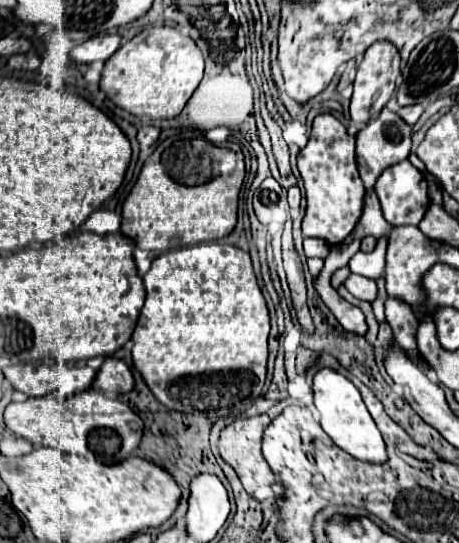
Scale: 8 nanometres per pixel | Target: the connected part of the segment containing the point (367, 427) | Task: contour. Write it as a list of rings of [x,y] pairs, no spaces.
[[[330,368],[318,370],[314,376],[314,406],[320,414],[320,424],[322,424],[324,432],[332,438],[332,442],[338,448],[342,448],[344,452],[348,452],[350,456],[354,456],[360,462],[368,462],[368,464],[386,464],[388,462],[386,444],[382,440],[382,434],[376,428],[372,416],[368,414],[360,392],[348,378],[344,378],[342,374],[338,374]]]

